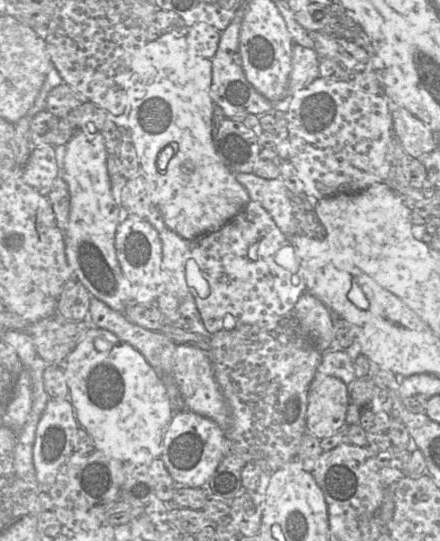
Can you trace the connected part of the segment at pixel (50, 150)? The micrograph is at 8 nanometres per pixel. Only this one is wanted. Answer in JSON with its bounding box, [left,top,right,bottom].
[21,145,61,191]

